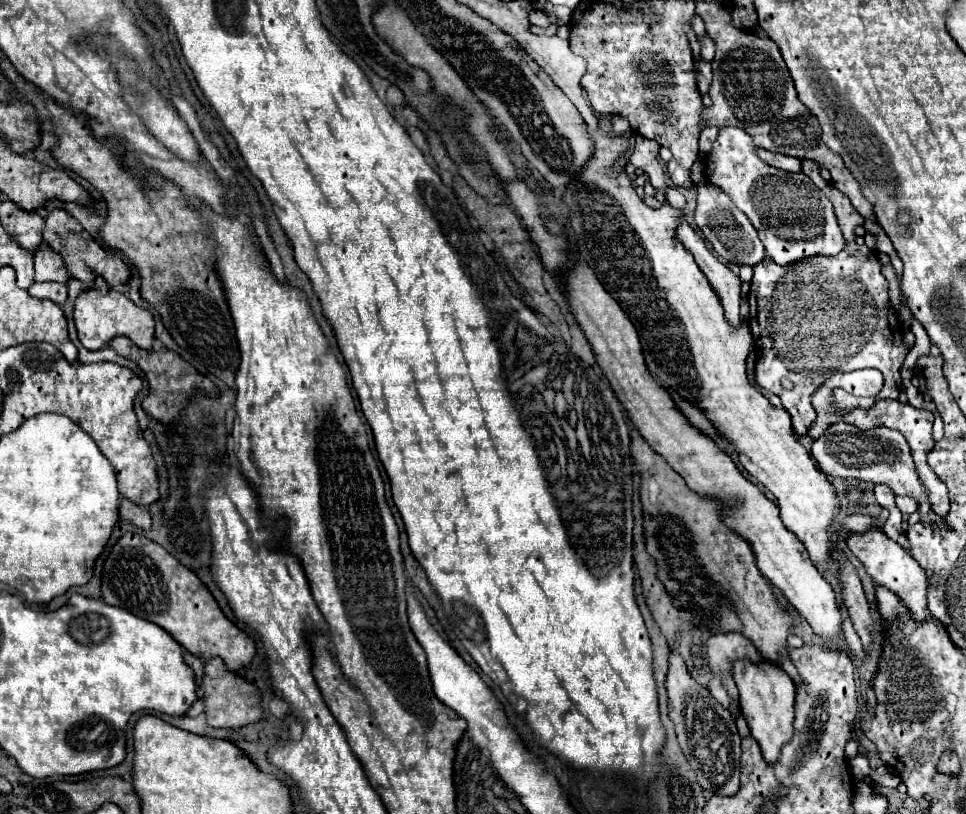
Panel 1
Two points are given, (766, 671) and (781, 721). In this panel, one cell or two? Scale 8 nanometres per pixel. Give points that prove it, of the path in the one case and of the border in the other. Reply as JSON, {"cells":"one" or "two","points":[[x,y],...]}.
{"cells":"one","points":[[779,691]]}

